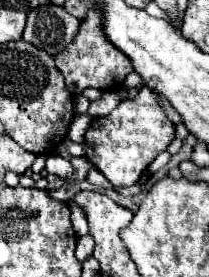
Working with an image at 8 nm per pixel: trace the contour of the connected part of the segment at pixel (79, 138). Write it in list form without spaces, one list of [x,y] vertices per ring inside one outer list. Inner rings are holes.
[[[89,114],[75,116],[73,124],[69,126],[69,134],[67,134],[67,138],[69,138],[69,140],[73,140],[73,142],[83,142],[83,136],[85,136],[85,132],[87,132],[87,128],[89,128],[91,120],[93,120],[93,118],[91,118]]]

